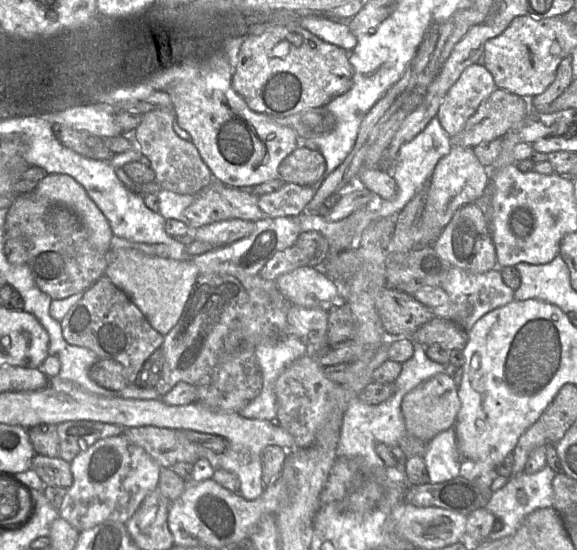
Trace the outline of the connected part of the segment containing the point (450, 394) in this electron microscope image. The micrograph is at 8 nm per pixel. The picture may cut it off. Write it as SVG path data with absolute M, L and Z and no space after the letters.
M439 373L408 392L403 397L401 410L407 433L430 442L439 433L454 427L460 408L455 382L446 373Z

